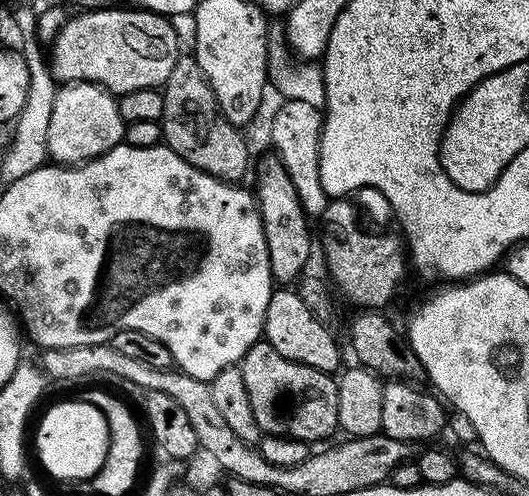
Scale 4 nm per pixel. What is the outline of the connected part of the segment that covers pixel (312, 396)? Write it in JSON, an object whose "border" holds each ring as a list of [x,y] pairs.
{"border":[[[267,342],[252,344],[238,367],[246,382],[250,408],[254,410],[256,425],[261,433],[313,442],[324,440],[332,431],[337,431],[338,390],[336,380],[329,373],[290,362],[290,358],[282,358],[282,354],[278,354],[278,350]]]}

